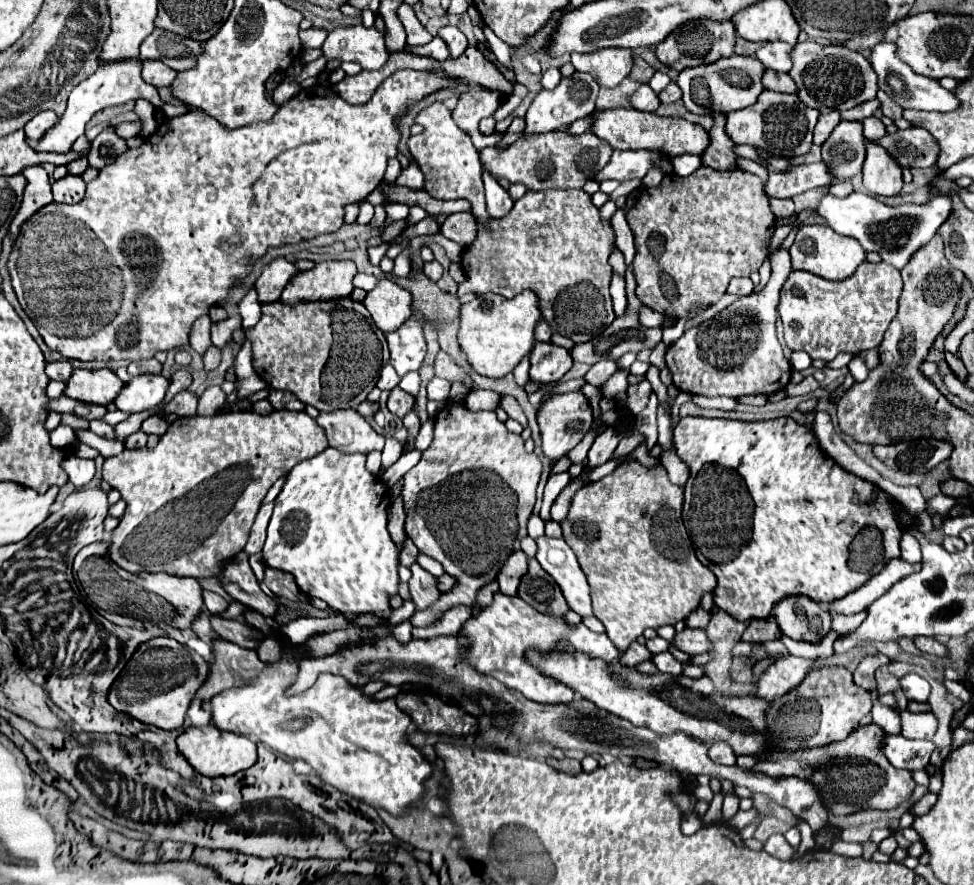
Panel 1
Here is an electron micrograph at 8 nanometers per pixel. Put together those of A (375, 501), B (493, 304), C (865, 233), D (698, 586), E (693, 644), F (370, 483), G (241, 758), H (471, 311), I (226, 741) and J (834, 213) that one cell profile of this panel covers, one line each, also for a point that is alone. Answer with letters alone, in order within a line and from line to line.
A F
B H
C J
D
E
G I

